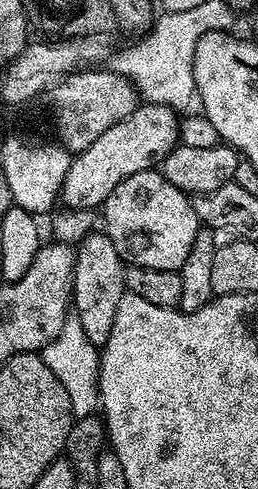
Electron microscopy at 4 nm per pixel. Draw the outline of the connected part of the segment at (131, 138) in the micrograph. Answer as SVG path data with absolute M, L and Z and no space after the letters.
M159 103L138 105L131 116L119 120L119 124L111 124L91 148L80 151L70 161L60 201L70 210L104 207L107 196L115 192L115 184L127 180L127 176L135 176L135 172L154 169L178 142L179 114L176 109Z

